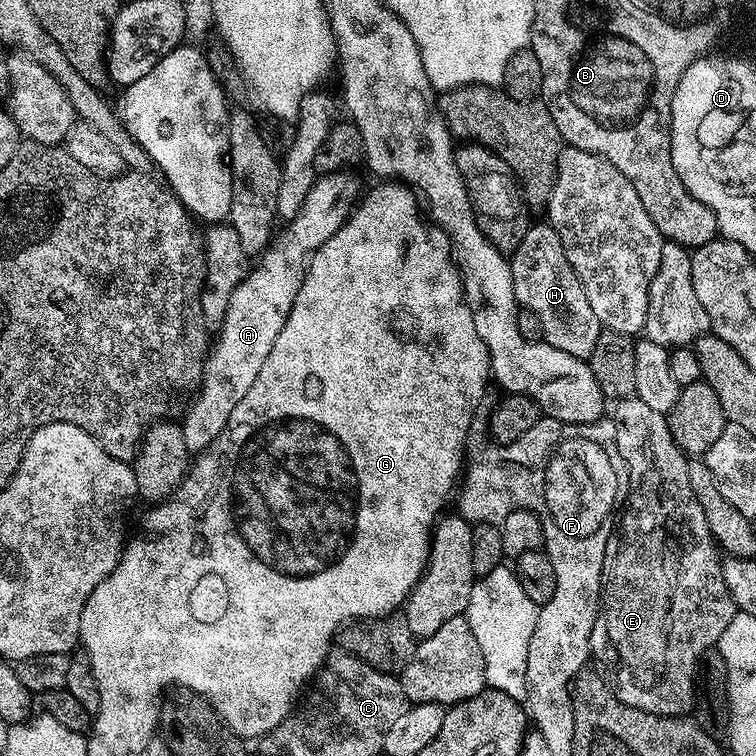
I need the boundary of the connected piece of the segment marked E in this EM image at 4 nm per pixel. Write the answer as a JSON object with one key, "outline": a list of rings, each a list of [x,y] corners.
{"outline":[[[633,394],[627,396],[624,400],[615,401],[611,405],[610,419],[616,427],[618,454],[622,454],[622,458],[628,467],[628,490],[626,503],[623,505],[623,509],[628,512],[628,524],[622,524],[624,526],[624,540],[618,540],[620,541],[620,548],[616,548],[616,556],[612,556],[612,576],[605,572],[600,594],[599,619],[602,621],[602,632],[604,628],[605,634],[608,635],[608,648],[616,655],[616,660],[620,663],[616,668],[614,691],[619,700],[631,708],[650,712],[655,716],[683,717],[693,709],[695,703],[697,664],[700,663],[701,657],[706,652],[711,651],[719,643],[723,631],[729,626],[738,609],[736,603],[732,601],[730,590],[726,586],[722,556],[718,551],[718,545],[712,535],[710,526],[706,522],[706,514],[702,514],[702,506],[698,502],[694,490],[690,490],[689,457],[685,455],[685,452],[679,448],[671,436],[667,415],[658,410],[650,410],[650,406],[646,406],[646,402],[642,402]]]}

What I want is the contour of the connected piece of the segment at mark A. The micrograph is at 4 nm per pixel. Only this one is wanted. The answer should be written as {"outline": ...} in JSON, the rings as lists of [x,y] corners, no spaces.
{"outline":[[[341,170],[321,175],[314,182],[310,194],[306,194],[306,202],[302,202],[298,214],[283,225],[281,232],[279,229],[275,233],[270,246],[264,249],[258,260],[260,265],[257,268],[255,265],[238,290],[234,290],[226,318],[218,326],[217,332],[220,333],[217,336],[215,333],[214,343],[208,349],[200,390],[180,424],[189,453],[205,452],[219,436],[224,435],[230,414],[234,414],[238,402],[246,398],[246,390],[254,386],[254,378],[258,378],[262,362],[266,362],[274,341],[278,334],[282,334],[282,326],[294,306],[294,298],[302,286],[312,253],[343,226],[361,195],[360,180],[352,172],[355,171]]]}

